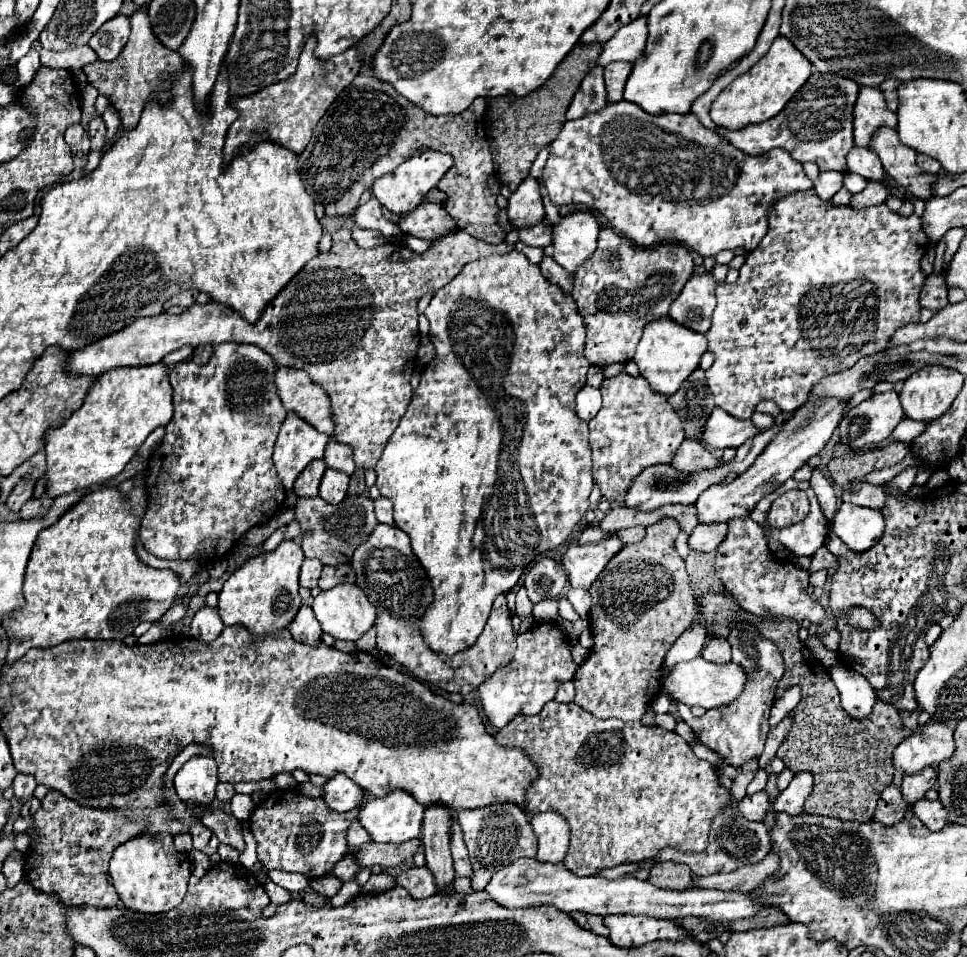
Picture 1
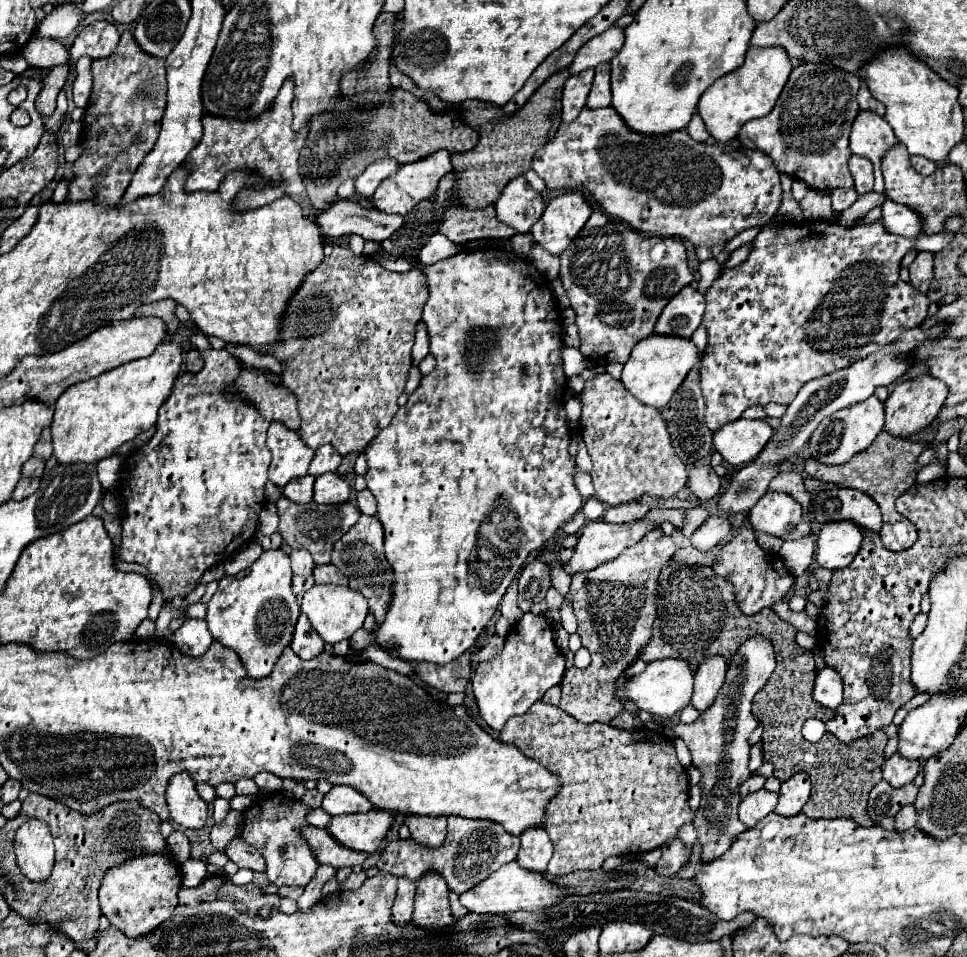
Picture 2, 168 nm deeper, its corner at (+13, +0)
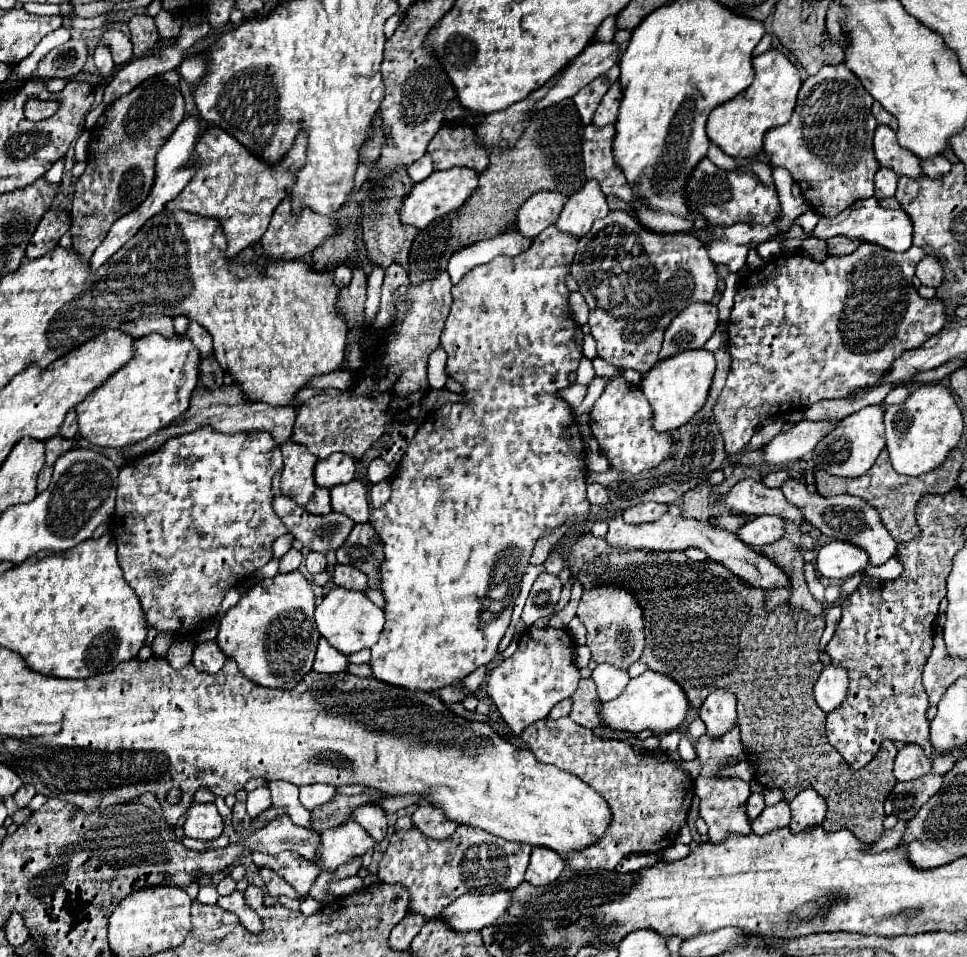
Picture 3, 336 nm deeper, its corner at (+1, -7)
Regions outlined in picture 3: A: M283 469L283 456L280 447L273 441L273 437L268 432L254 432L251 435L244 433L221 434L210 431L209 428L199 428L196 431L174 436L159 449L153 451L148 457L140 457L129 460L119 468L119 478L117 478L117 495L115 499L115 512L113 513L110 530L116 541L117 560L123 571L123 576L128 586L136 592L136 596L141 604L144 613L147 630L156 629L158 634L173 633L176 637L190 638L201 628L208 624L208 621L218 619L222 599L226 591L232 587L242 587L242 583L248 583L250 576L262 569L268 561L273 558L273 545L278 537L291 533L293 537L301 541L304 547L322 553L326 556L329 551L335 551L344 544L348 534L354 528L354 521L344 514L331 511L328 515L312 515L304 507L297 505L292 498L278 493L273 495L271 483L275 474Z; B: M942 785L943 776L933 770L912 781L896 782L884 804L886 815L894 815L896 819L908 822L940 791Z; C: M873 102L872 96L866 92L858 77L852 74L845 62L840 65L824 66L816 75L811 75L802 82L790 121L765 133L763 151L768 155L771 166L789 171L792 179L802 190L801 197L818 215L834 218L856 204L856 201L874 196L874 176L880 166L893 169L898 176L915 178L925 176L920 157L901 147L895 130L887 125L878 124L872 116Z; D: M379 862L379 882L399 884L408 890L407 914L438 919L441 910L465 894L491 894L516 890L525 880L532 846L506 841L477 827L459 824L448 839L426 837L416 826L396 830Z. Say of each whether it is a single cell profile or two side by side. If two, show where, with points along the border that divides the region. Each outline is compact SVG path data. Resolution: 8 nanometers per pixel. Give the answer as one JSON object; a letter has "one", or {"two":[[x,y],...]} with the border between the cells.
{"A":{"two":[[273,495],[271,507],[288,531]]},"B":"one","C":{"two":[[878,124],[872,137],[872,145],[875,159],[881,165]]},"D":"one"}

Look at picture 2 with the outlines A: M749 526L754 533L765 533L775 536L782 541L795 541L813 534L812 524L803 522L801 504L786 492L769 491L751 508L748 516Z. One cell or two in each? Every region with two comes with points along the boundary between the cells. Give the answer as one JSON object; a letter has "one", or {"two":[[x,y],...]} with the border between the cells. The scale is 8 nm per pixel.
{"A":"one"}

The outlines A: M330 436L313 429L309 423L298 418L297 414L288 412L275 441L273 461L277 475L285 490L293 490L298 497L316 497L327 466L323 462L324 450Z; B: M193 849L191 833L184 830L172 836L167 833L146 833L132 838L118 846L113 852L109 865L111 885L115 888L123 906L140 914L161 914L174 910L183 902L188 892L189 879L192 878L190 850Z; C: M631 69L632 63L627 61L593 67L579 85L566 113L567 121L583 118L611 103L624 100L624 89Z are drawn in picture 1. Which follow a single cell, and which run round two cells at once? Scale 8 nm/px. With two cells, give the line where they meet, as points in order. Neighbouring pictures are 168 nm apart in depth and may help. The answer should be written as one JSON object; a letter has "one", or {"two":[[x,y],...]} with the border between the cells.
{"A":{"two":[[322,459],[319,458],[312,461],[295,478],[292,489]]},"B":{"two":[[173,836],[172,840],[175,847],[181,852],[189,853]]},"C":{"two":[[604,67],[603,83],[606,89],[607,100],[610,103]]}}

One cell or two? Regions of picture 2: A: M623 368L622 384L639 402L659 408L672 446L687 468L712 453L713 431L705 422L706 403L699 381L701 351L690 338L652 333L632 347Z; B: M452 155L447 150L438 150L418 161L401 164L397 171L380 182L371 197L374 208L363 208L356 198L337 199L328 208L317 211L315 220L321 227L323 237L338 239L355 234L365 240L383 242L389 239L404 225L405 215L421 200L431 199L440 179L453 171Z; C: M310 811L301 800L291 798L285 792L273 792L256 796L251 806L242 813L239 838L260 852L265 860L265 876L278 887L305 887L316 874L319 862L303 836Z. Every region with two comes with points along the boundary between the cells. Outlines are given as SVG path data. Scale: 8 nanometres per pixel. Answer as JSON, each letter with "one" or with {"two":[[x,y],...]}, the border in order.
{"A":{"two":[[700,363],[698,362],[686,374],[667,403],[659,409]]},"B":{"two":[[374,208],[376,207],[388,213],[404,215]]},"C":"one"}

